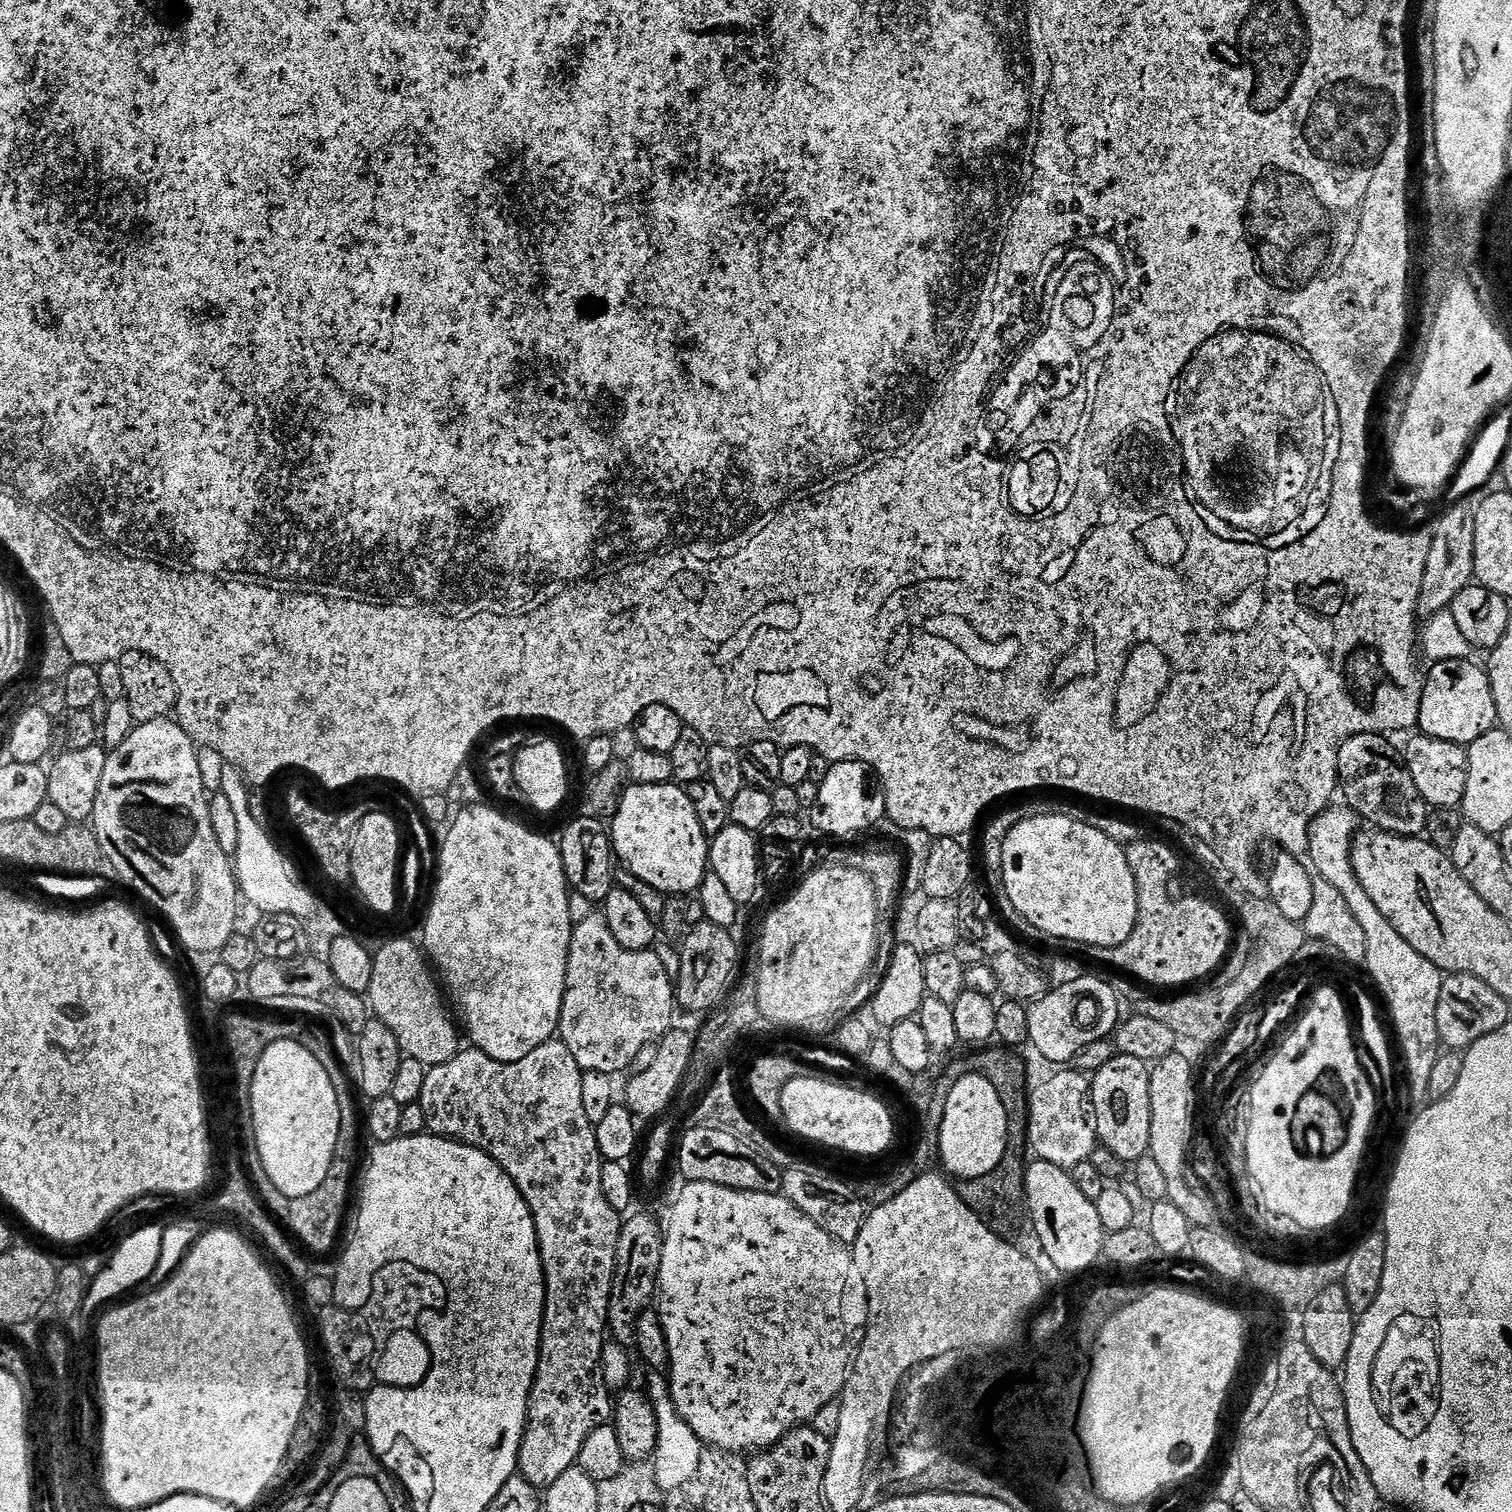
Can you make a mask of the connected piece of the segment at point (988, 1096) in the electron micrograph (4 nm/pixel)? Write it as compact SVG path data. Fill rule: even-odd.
M969 1071L950 1090L938 1137L938 1159L947 1162L952 1172L968 1172L968 1176L976 1176L976 1172L984 1172L992 1168L992 1164L1005 1159L1007 1152L1004 1151L1010 1147L1007 1128L1008 1115L998 1098L998 1090L994 1090L985 1076Z

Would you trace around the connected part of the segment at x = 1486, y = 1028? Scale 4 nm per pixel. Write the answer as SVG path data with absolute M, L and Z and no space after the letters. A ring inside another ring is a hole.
M1466 972L1445 975L1436 1015L1441 1045L1445 1049L1466 1050L1478 1042L1478 1038L1486 1038L1486 1034L1494 1034L1494 1030L1501 1028L1510 1018L1508 1008L1509 1001L1476 976L1470 976Z

